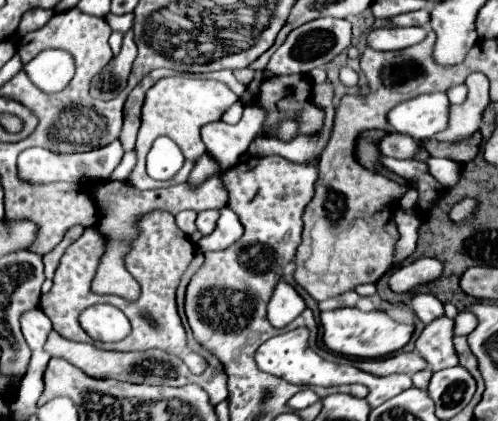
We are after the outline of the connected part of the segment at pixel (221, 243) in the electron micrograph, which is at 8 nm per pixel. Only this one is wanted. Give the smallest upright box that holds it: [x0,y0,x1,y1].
[196,206,244,252]

